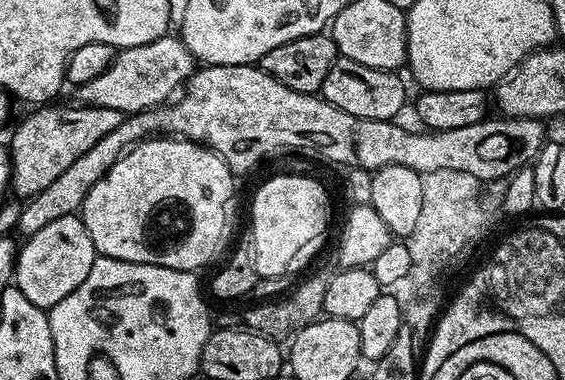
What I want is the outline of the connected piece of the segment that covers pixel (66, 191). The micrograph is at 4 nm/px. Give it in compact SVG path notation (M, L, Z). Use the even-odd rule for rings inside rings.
M254 64L248 66L203 65L191 74L177 100L169 104L153 106L150 110L139 114L123 117L120 128L112 128L112 132L108 132L104 140L96 140L96 144L92 144L92 148L88 148L88 152L84 152L84 156L80 156L80 160L75 160L61 176L56 176L56 180L52 180L52 184L48 184L44 192L27 199L16 230L18 234L22 233L22 236L29 236L40 232L44 224L52 224L52 220L60 220L60 216L78 214L88 192L92 192L92 188L108 173L112 164L116 164L116 160L123 158L138 143L155 136L187 138L190 142L199 142L201 146L209 146L230 165L231 171L234 172L252 169L265 154L270 154L273 150L299 150L300 153L311 154L314 158L327 158L330 162L339 162L344 166L343 168L358 167L373 172L385 166L400 164L404 168L412 168L420 175L441 170L468 172L468 176L476 176L481 182L497 178L509 179L518 170L529 167L548 141L547 123L541 118L487 116L476 124L467 124L465 128L421 132L422 134L417 134L414 130L405 130L404 127L397 126L398 124L394 120L381 122L348 116L348 112L340 112L340 108L328 104L318 94L292 92L292 88L280 84L280 80L268 76L268 72L264 72Z

